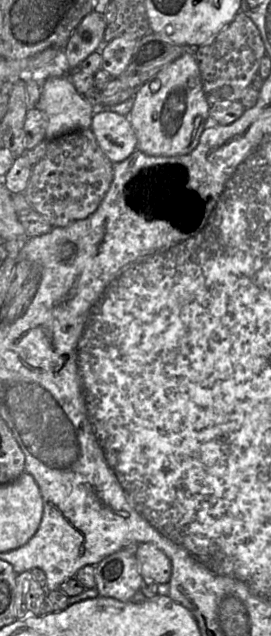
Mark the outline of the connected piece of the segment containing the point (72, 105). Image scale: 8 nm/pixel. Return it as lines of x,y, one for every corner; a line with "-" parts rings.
67,76
49,77
41,84
36,106
48,121
45,139
91,128
94,108
79,94

